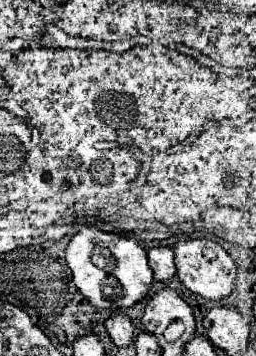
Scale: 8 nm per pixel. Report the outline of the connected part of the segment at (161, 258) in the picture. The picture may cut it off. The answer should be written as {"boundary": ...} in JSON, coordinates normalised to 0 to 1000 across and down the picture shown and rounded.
{"boundary":[[[602,691],[578,702],[578,742],[602,764],[602,787],[648,792],[688,770],[680,708],[656,691]]]}

